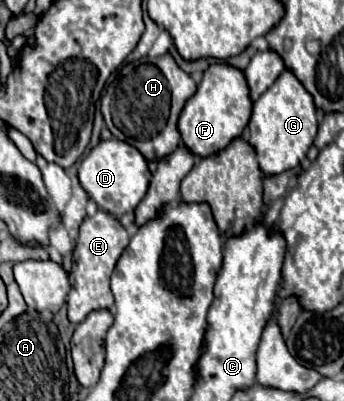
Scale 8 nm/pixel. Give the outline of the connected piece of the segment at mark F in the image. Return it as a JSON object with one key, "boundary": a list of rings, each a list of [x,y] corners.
{"boundary":[[[212,63],[204,71],[198,91],[186,101],[180,113],[178,129],[180,129],[184,145],[194,155],[208,157],[224,149],[232,139],[244,133],[250,113],[252,113],[252,99],[250,99],[250,89],[248,89],[244,71],[226,63]]]}

